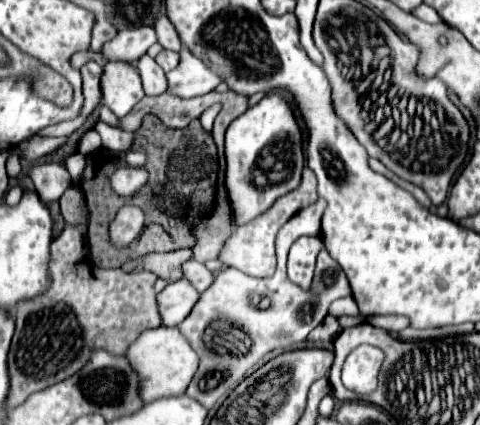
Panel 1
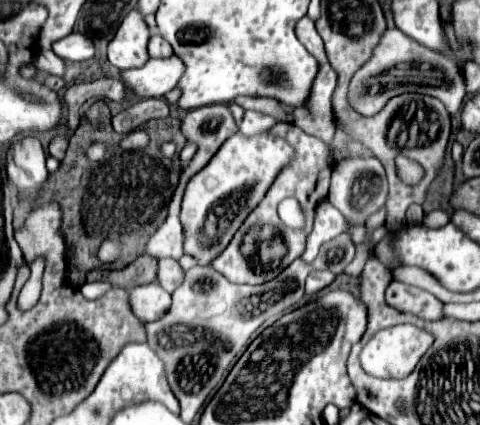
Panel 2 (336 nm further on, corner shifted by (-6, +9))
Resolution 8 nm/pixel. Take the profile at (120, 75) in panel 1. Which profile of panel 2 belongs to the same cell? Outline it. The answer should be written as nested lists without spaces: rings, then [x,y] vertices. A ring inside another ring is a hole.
[[[132,10],[120,24],[112,42],[108,44],[110,64],[122,72],[144,66],[150,58],[148,38],[150,38],[150,32],[146,22],[136,10]]]

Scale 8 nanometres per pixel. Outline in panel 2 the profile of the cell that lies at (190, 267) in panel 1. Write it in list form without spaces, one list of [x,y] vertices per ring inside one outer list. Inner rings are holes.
[[[162,258],[158,262],[158,278],[156,278],[156,282],[160,282],[164,290],[174,292],[184,282],[184,274],[186,272],[178,264],[178,260],[174,260],[174,258]]]

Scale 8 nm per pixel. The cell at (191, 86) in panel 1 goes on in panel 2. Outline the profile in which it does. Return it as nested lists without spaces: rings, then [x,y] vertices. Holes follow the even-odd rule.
[[[174,54],[170,58],[150,58],[148,64],[132,72],[122,72],[126,84],[142,98],[162,98],[176,88],[186,64]]]

